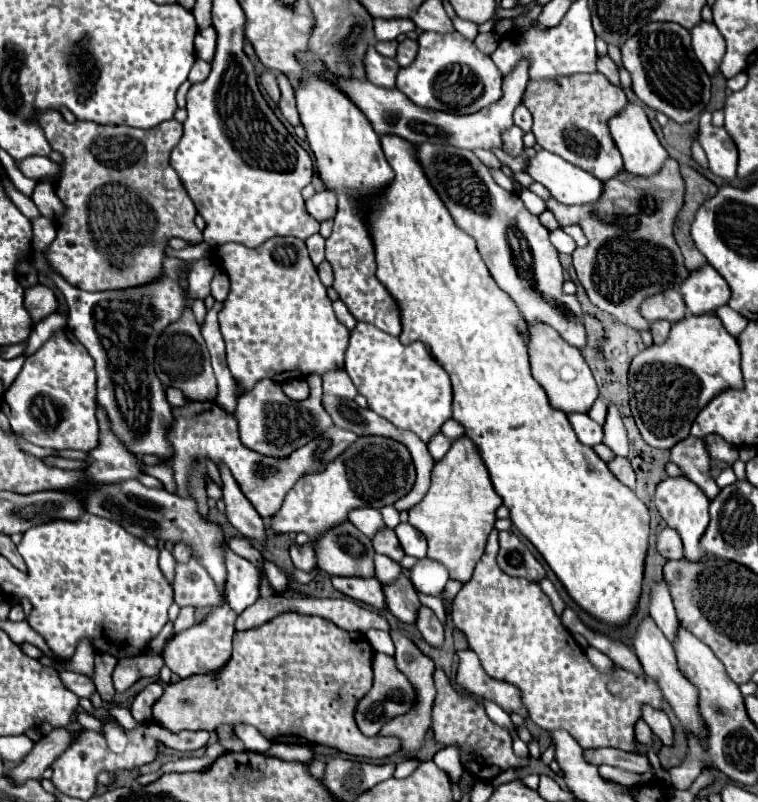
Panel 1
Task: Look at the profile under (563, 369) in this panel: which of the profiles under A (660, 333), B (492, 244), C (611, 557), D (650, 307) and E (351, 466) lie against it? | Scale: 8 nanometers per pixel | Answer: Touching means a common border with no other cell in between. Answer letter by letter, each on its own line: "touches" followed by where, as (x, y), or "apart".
A: apart
B: touches (557, 333)
C: touches (536, 379)
D: apart
E: apart

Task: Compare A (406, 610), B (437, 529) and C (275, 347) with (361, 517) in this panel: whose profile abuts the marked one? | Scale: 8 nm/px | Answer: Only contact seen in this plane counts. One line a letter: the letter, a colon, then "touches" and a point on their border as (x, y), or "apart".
A: apart
B: apart
C: apart

